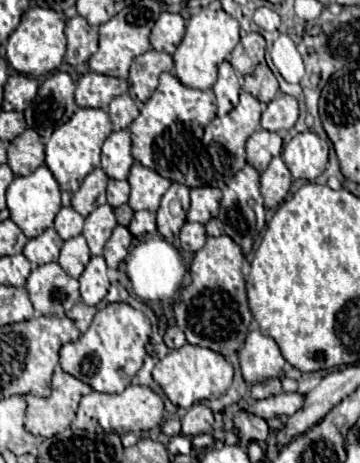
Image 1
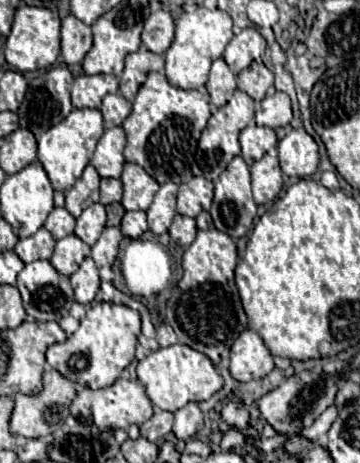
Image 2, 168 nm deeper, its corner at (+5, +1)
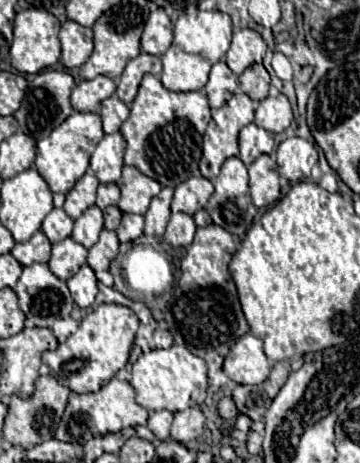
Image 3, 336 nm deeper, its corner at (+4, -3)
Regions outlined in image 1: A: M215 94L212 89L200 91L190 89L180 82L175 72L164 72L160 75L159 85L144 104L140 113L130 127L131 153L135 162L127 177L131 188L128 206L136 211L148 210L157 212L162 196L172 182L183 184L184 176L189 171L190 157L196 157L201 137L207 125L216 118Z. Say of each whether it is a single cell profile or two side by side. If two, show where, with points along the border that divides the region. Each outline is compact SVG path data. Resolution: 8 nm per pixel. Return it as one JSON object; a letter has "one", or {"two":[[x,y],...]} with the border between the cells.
{"A":{"two":[[135,161],[138,160],[145,166],[152,168],[173,181]]}}

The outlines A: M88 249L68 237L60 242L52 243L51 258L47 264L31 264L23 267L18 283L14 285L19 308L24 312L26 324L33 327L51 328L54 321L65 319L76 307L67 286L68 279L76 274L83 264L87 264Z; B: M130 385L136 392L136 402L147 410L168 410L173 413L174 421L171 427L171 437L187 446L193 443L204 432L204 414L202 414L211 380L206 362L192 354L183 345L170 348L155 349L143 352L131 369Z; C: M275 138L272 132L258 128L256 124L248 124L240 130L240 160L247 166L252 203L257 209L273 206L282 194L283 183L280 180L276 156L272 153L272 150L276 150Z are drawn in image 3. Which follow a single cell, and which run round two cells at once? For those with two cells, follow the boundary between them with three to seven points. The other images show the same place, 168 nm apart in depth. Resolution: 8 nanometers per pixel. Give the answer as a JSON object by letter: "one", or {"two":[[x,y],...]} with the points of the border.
{"A":{"two":[[47,263],[49,269],[56,276],[66,281]]},"B":{"two":[[201,407],[190,406],[173,413]]},"C":{"two":[[273,155],[262,153],[247,167]]}}

